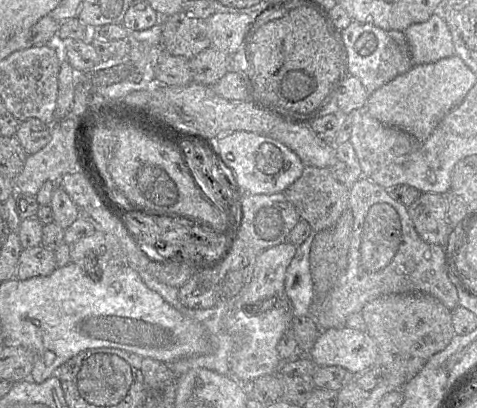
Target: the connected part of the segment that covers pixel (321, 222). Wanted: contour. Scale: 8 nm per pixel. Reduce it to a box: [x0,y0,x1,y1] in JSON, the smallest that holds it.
[284,166,349,232]

